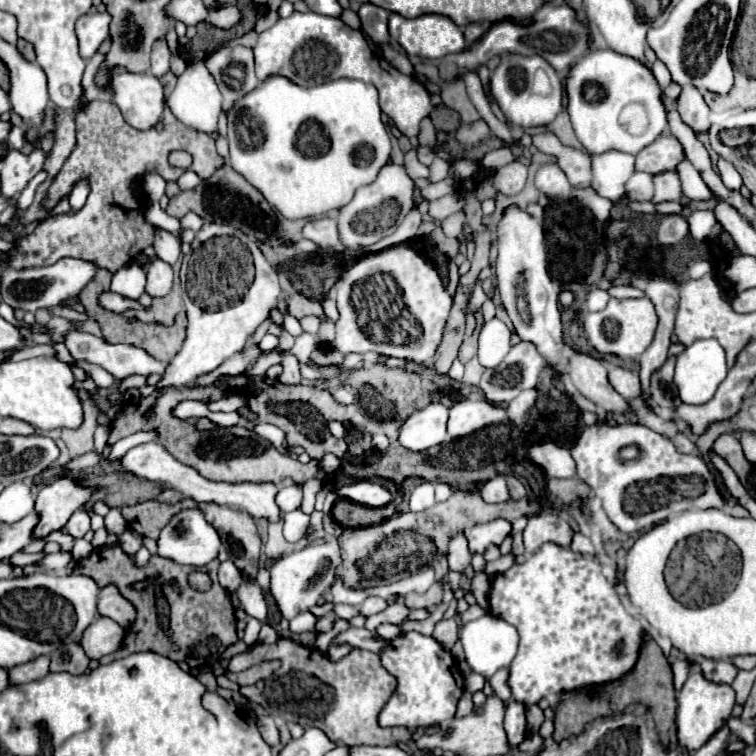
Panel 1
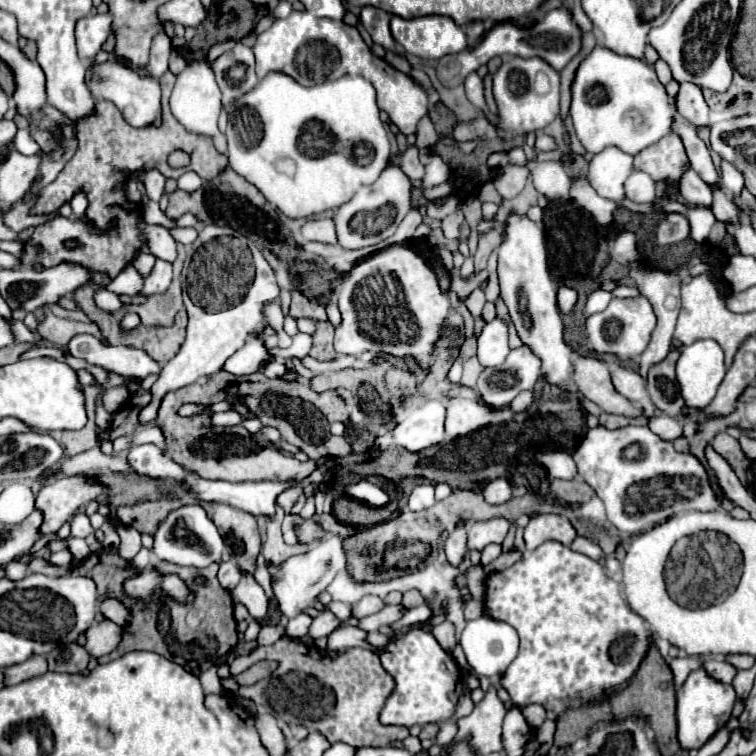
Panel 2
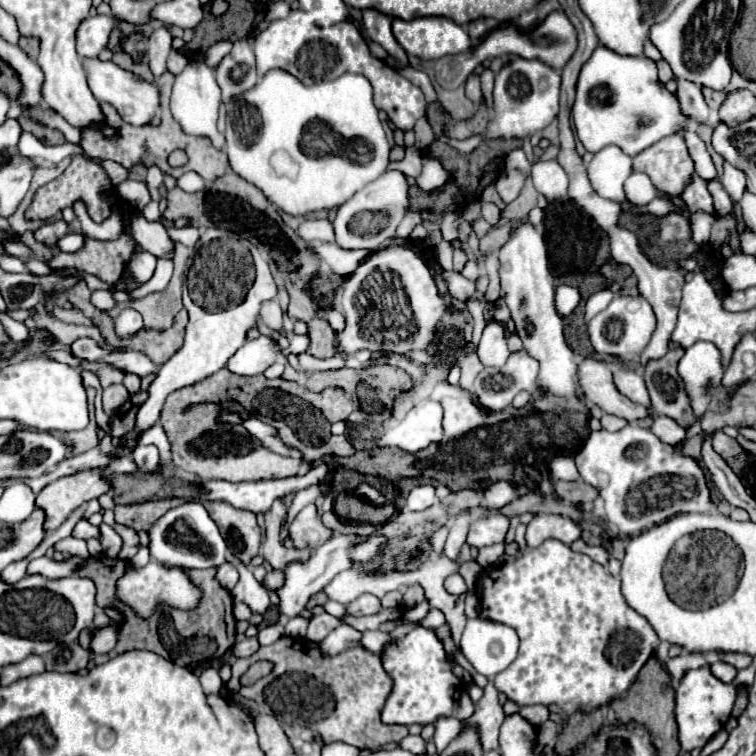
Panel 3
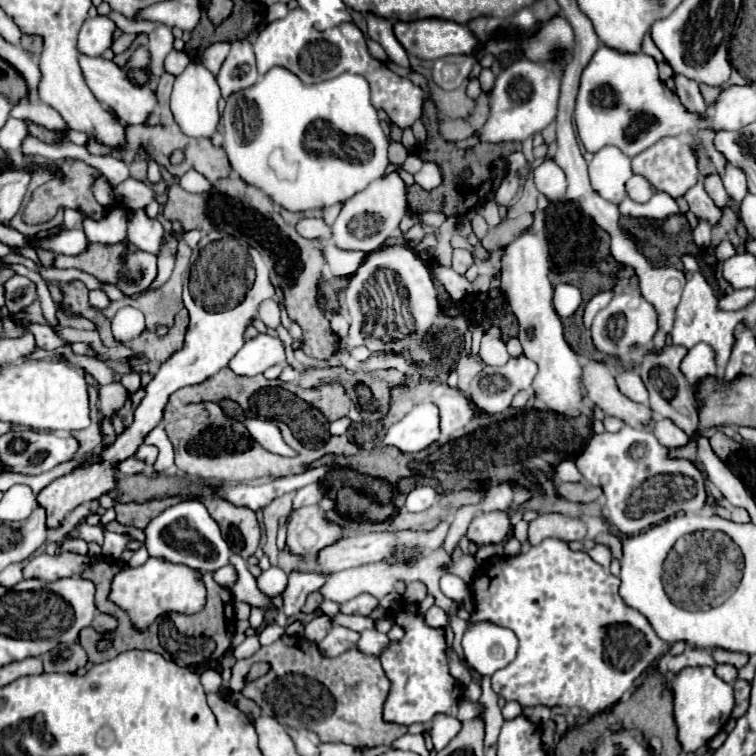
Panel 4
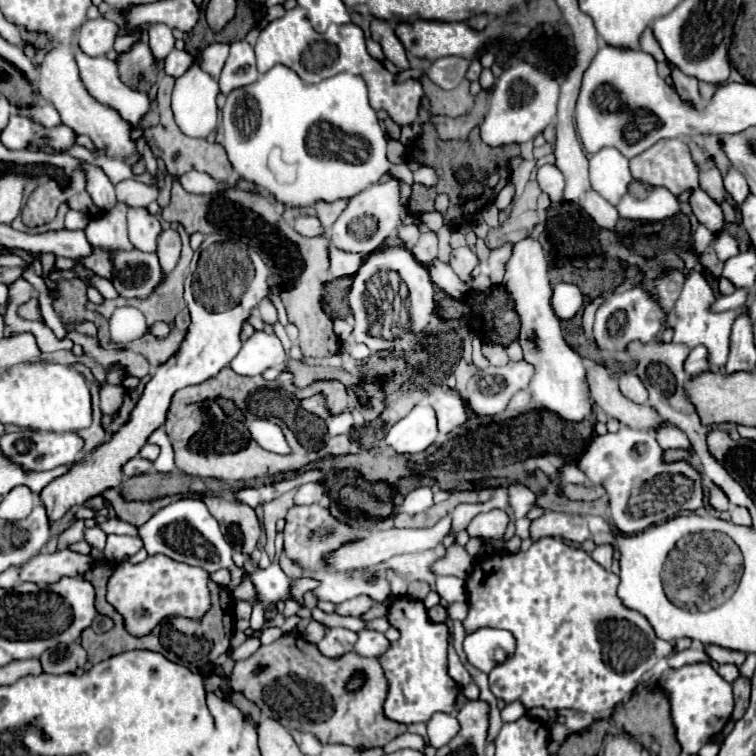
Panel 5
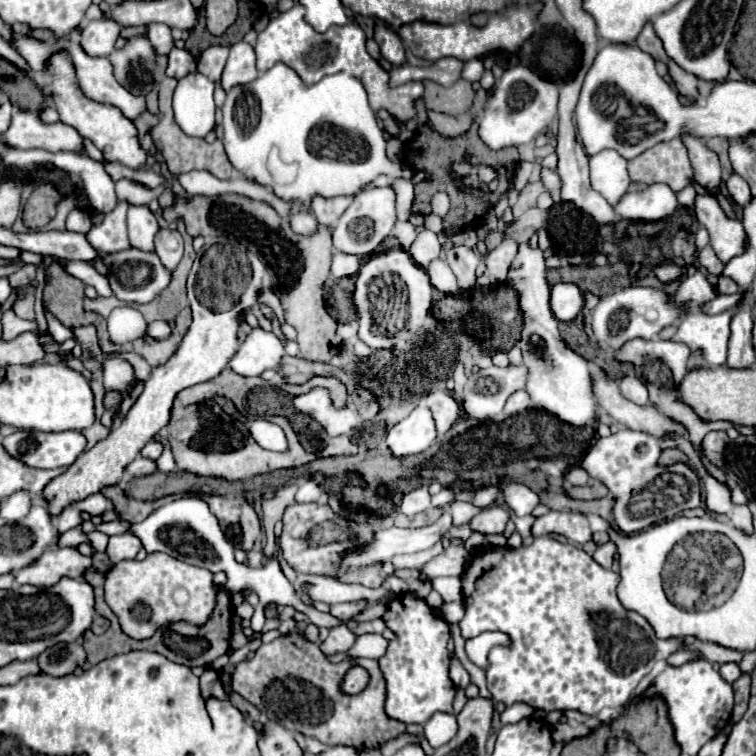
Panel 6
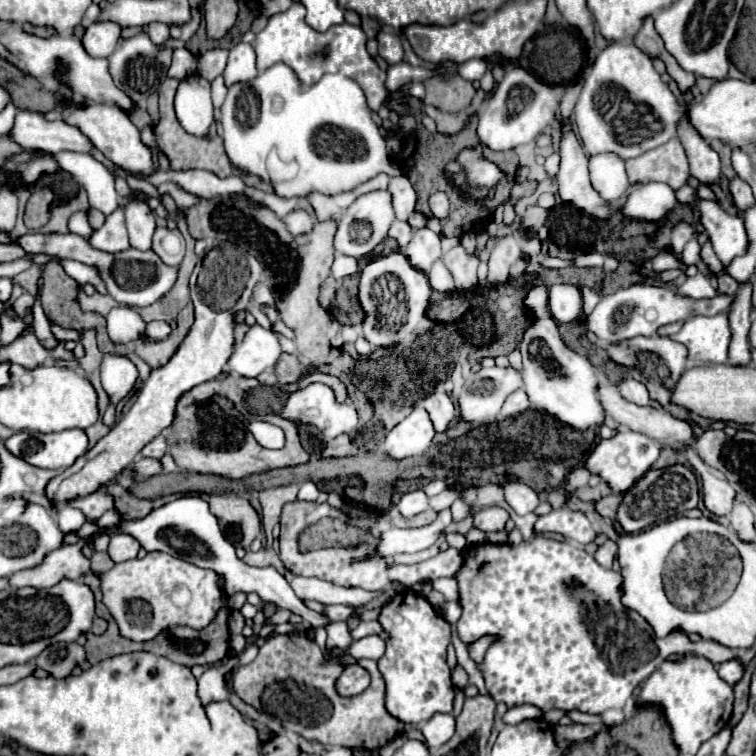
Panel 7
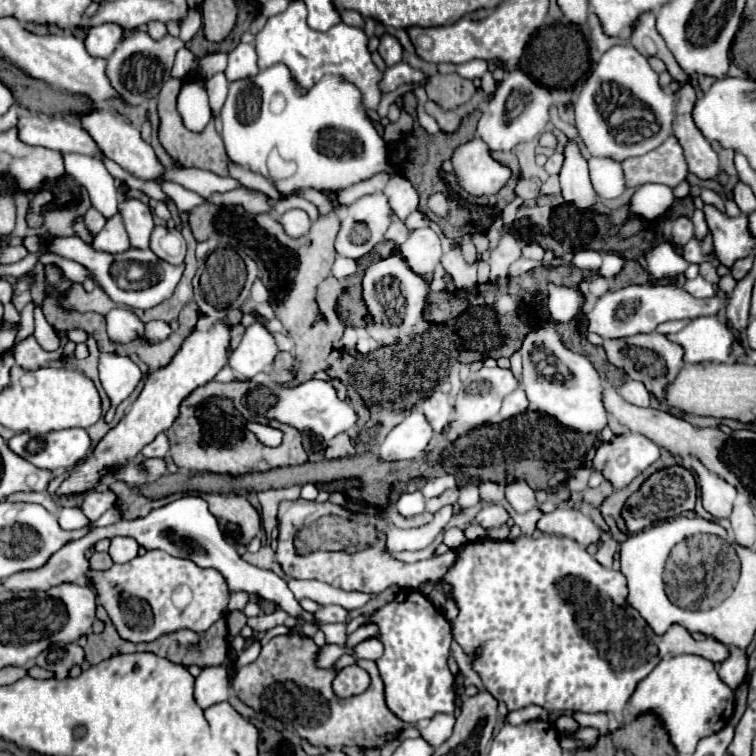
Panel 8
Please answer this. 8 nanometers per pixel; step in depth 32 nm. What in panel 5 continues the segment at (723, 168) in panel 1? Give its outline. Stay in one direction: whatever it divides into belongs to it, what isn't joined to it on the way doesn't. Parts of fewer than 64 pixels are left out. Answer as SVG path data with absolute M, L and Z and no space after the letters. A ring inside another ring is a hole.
M730 168L730 172L726 174L726 178L724 178L724 188L726 188L726 192L732 196L732 200L734 200L738 206L740 206L740 204L748 198L748 194L750 194L744 176L740 176L740 172L736 172L734 168Z

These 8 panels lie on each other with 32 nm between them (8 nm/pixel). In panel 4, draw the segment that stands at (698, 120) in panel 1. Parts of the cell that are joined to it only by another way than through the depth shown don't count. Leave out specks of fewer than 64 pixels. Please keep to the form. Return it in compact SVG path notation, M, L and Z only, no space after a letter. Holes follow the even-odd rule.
M674 74L674 82L676 82L676 94L686 108L692 108L692 112L700 112L700 114L704 114L708 110L702 94L698 90L698 84L694 80L690 80L682 74Z

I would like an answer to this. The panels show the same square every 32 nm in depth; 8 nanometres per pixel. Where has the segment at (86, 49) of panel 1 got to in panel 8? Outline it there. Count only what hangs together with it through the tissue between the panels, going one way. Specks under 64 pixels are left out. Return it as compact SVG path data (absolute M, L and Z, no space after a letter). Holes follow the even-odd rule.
M100 24L88 30L88 36L84 42L92 56L108 58L118 46L118 42L122 40L122 36L124 36L124 30L118 24Z

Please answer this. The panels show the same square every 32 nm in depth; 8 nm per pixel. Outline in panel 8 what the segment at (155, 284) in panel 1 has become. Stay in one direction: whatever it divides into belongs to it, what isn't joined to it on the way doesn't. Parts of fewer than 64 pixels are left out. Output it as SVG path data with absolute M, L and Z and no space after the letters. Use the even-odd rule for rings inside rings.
M154 226L150 234L150 250L170 264L182 264L186 254L186 242L178 230L168 230L166 226Z

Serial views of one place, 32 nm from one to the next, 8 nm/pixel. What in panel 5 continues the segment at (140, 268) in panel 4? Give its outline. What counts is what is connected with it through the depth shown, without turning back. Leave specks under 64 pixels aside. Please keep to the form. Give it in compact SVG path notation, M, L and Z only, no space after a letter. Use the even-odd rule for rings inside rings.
M136 248L128 252L122 250L116 252L112 264L112 286L120 298L146 300L164 284L164 274L156 254L140 252Z

